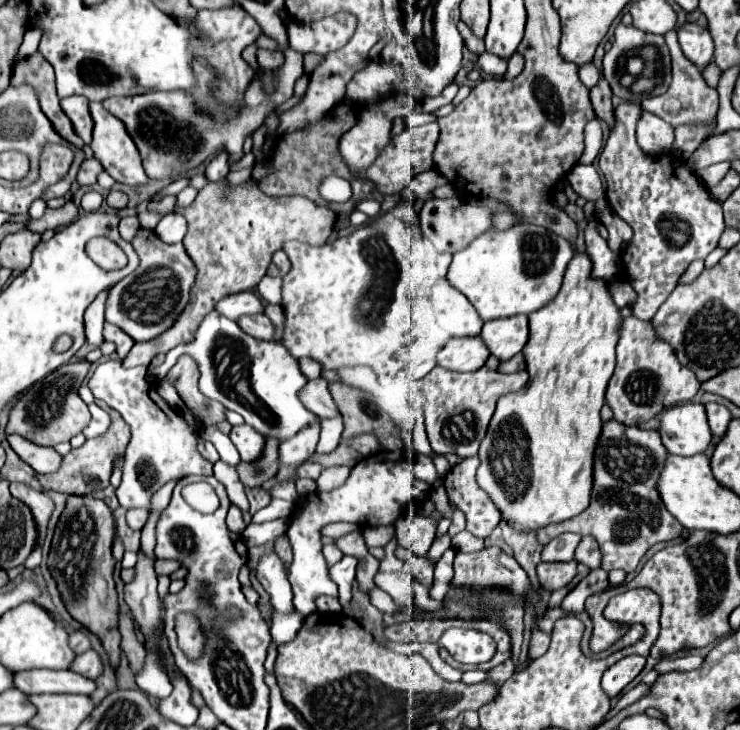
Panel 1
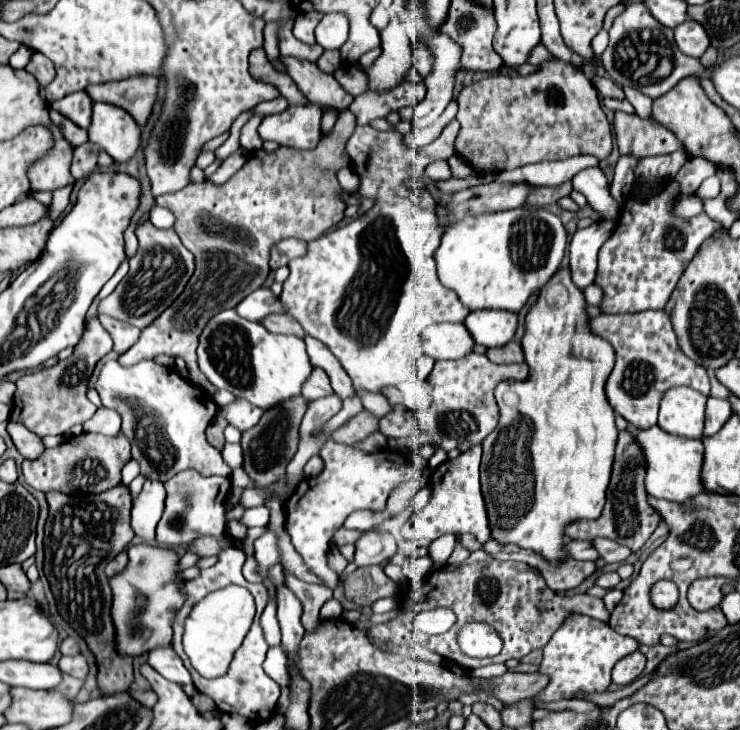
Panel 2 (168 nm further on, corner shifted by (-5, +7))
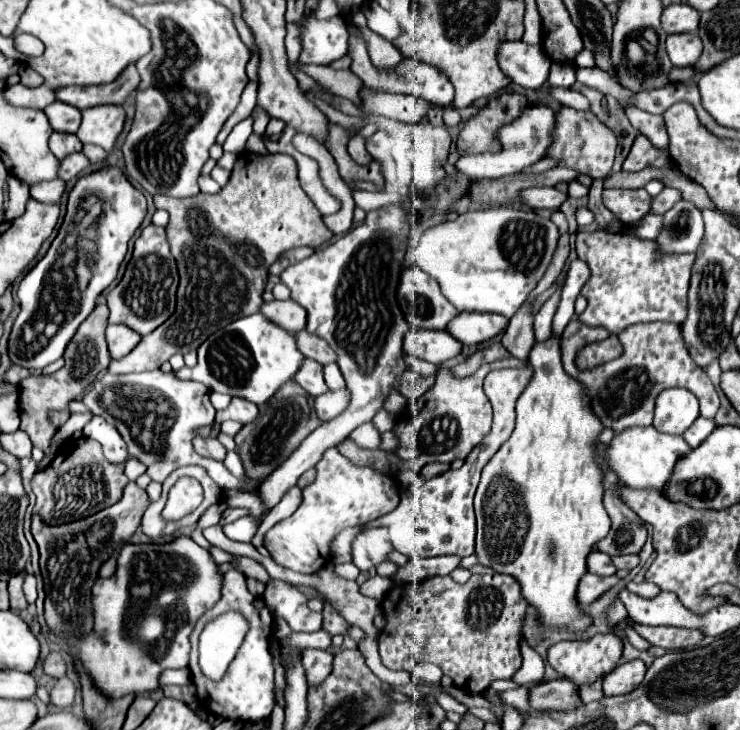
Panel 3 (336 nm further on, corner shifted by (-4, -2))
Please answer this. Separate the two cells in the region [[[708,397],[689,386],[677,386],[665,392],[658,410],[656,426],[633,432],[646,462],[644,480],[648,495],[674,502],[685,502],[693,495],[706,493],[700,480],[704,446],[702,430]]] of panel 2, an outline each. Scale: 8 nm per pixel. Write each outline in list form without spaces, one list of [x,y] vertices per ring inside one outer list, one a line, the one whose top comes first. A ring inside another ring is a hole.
[[[689,386],[667,390],[660,402],[657,425],[669,434],[702,439],[707,399]]]
[[[659,425],[633,432],[634,441],[639,445],[646,462],[644,480],[648,495],[674,502],[685,502],[693,495],[706,493],[700,480],[704,446],[702,439],[669,434]]]

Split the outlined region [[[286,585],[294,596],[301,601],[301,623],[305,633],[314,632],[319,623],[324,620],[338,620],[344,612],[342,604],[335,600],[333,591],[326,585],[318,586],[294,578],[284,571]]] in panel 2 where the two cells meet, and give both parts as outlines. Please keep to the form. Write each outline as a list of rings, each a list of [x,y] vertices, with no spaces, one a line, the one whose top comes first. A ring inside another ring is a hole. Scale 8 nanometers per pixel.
[[[284,571],[284,576],[286,578],[286,585],[291,589],[294,596],[301,601],[301,623],[305,633],[314,632],[322,621],[320,619],[320,608],[323,607],[327,600],[332,598],[334,590],[326,587],[326,585],[318,586],[303,582],[298,578],[294,578],[287,571]]]
[[[333,597],[327,600],[323,607],[320,608],[320,619],[324,620],[338,620],[341,613],[344,612],[342,604],[335,600]]]

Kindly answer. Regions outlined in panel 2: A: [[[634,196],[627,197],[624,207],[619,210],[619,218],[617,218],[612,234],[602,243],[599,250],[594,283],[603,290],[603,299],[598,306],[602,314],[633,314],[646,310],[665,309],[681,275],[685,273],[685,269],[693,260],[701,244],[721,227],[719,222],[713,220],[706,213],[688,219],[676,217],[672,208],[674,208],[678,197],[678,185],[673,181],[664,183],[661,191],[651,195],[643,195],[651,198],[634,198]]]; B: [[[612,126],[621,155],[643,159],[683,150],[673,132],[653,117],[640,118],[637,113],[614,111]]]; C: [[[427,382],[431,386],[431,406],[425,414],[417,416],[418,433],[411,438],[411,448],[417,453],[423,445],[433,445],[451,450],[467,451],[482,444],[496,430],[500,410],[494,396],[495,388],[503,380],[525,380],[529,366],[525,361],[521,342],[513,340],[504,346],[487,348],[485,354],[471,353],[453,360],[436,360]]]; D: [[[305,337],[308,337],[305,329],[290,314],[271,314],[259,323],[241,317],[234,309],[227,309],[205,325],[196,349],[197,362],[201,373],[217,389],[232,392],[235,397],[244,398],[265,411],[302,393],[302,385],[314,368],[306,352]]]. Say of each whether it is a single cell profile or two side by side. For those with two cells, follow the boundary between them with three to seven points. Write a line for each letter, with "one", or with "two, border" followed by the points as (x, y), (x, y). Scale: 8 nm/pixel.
A: one
B: one
C: two, border (483, 355), (495, 363), (524, 361)
D: two, border (260, 323), (274, 333), (297, 335), (303, 339)

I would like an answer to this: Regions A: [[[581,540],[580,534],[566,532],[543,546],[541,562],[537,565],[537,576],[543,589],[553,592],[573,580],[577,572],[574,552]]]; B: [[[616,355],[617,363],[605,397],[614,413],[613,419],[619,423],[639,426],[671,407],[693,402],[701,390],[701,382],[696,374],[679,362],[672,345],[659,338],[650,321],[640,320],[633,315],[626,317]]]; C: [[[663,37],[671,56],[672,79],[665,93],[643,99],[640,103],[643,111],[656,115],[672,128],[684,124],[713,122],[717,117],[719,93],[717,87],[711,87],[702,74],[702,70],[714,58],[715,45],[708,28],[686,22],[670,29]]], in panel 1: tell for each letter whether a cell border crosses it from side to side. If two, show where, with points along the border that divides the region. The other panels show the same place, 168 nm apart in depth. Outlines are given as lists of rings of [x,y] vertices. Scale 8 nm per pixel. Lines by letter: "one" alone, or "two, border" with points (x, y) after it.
A: two, border (573, 560), (557, 561), (541, 562)
B: one
C: two, border (677, 28), (676, 35), (681, 51), (701, 70)

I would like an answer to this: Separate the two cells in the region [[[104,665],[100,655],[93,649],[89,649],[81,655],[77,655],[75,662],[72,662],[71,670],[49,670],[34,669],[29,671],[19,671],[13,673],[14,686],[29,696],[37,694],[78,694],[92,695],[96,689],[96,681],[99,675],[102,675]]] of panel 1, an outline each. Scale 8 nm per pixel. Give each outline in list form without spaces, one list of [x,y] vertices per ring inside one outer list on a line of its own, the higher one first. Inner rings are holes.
[[[91,648],[85,653],[77,655],[75,662],[72,662],[71,665],[72,671],[92,680],[102,675],[103,669],[104,665],[102,665],[100,655]]]
[[[34,669],[13,673],[14,686],[29,696],[37,694],[92,695],[96,681],[75,671]]]

